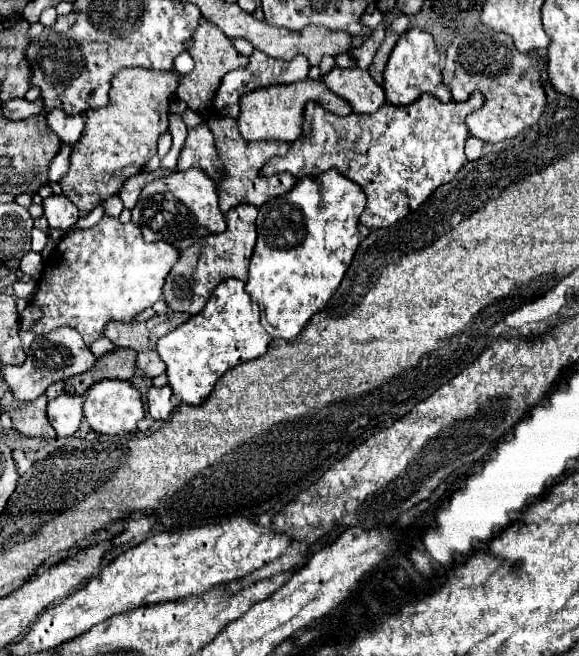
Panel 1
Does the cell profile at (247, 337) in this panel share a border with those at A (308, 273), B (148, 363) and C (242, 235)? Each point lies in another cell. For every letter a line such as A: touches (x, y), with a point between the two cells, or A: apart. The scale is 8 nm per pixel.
A: touches (259, 308)
B: touches (161, 337)
C: touches (213, 291)

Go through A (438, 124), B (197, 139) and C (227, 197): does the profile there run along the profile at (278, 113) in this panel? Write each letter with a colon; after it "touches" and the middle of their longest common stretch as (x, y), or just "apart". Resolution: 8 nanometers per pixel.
A: touches (324, 107)
B: apart
C: touches (257, 140)

